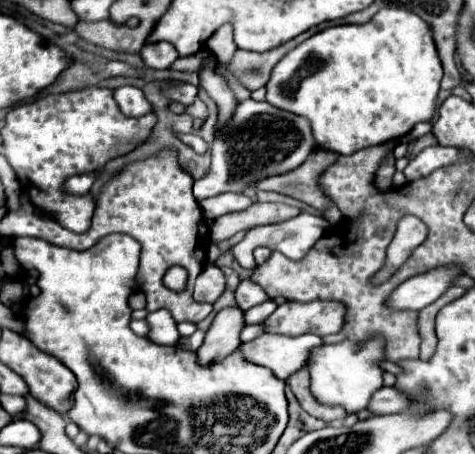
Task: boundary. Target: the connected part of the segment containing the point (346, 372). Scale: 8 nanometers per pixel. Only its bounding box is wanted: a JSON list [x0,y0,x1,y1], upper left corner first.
[310,339,384,413]

